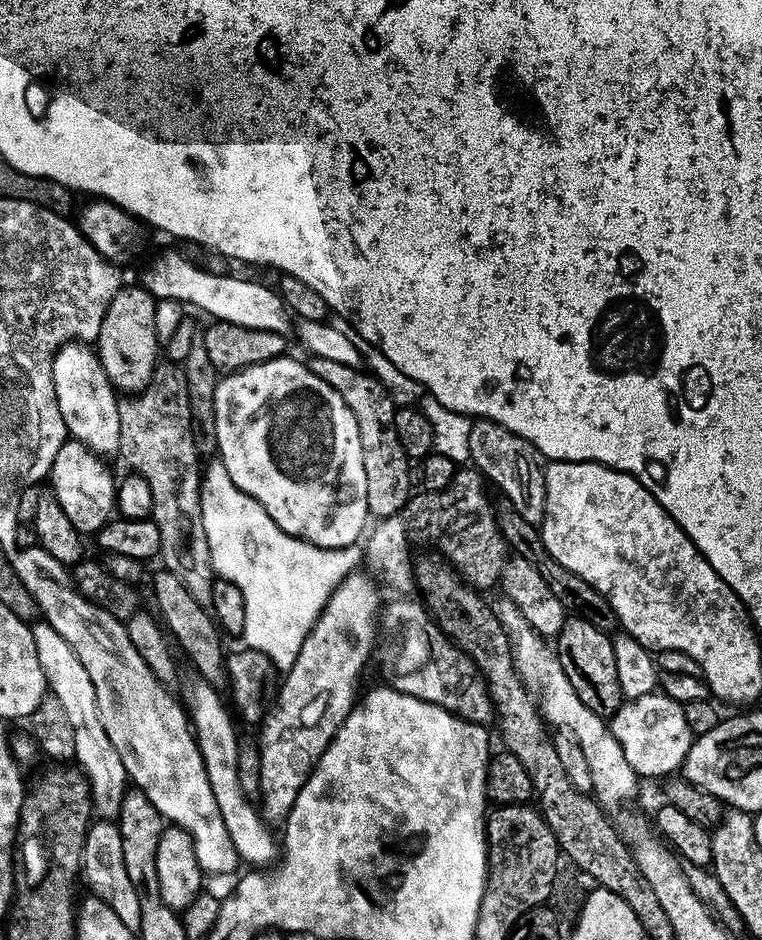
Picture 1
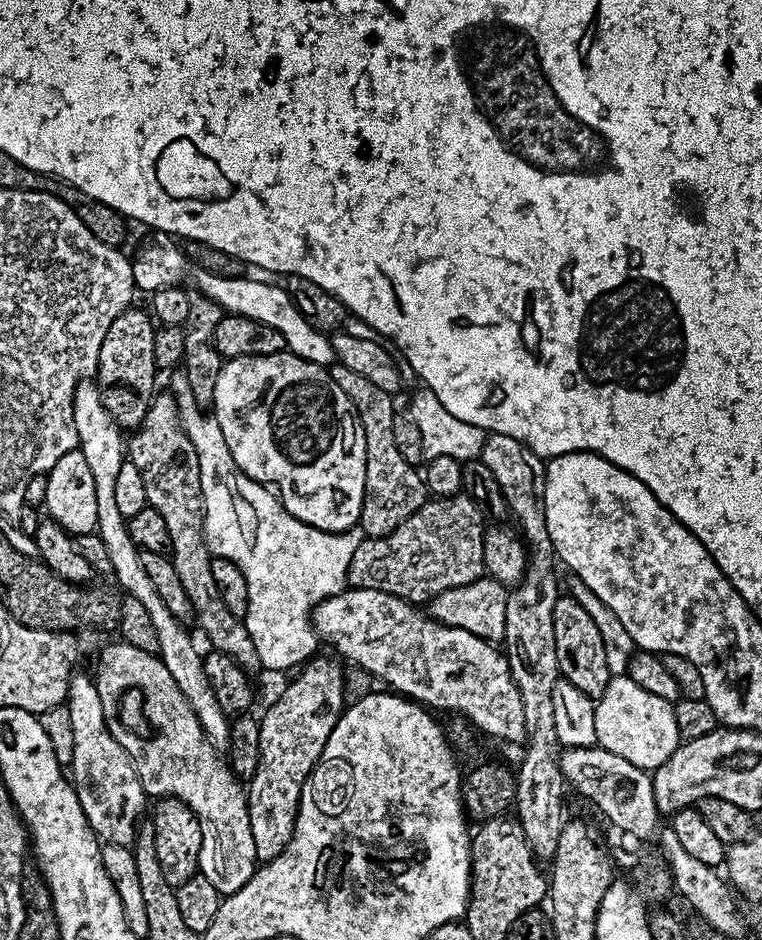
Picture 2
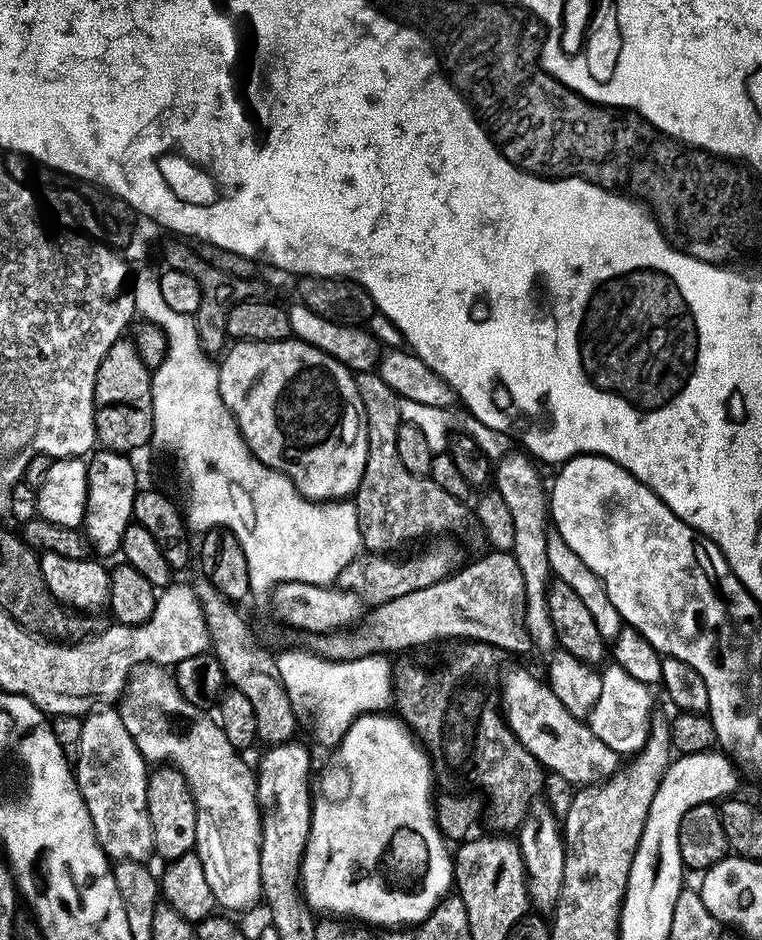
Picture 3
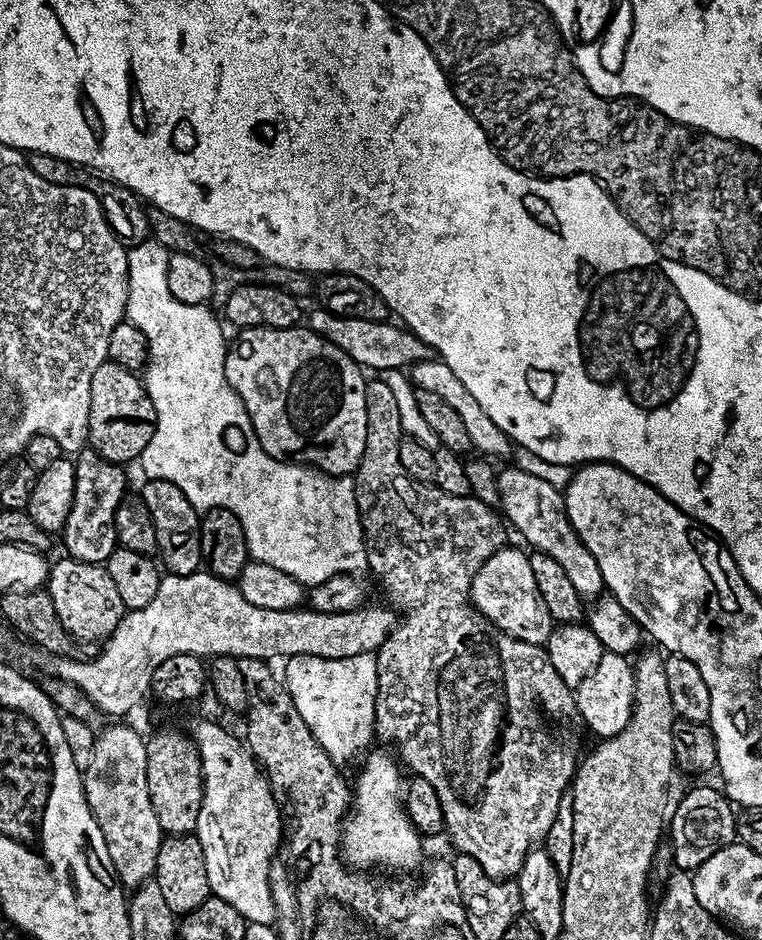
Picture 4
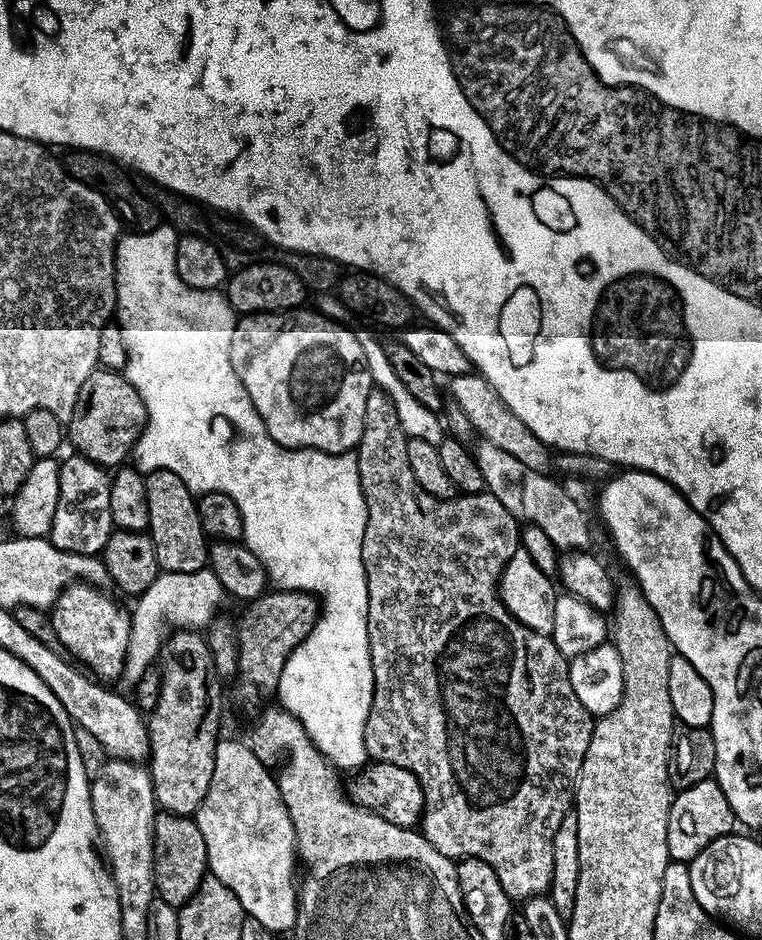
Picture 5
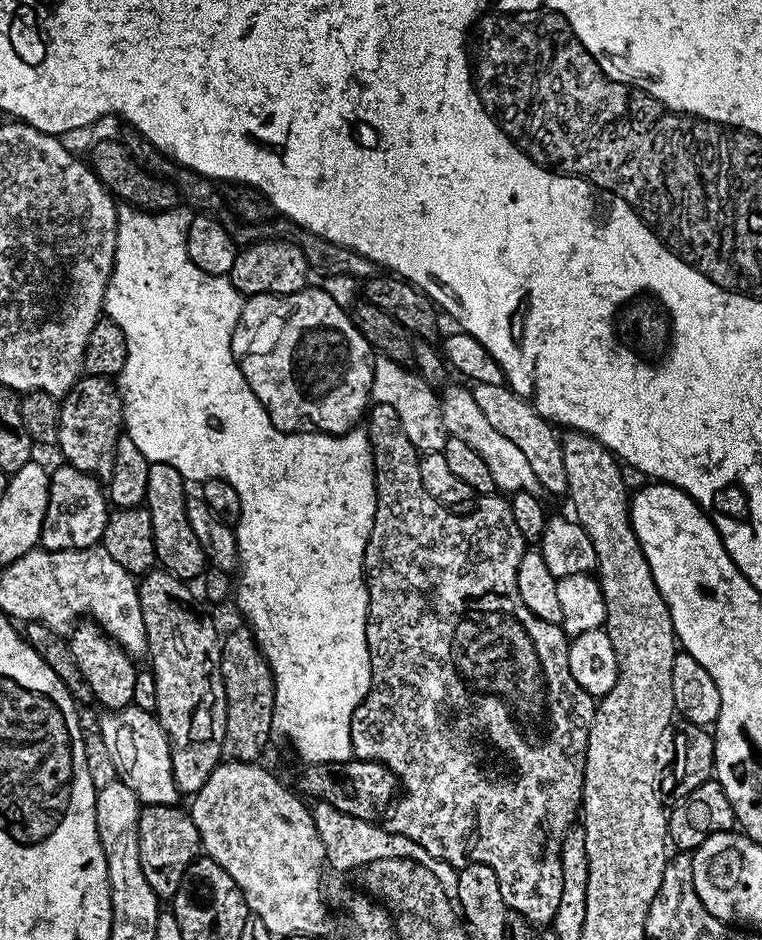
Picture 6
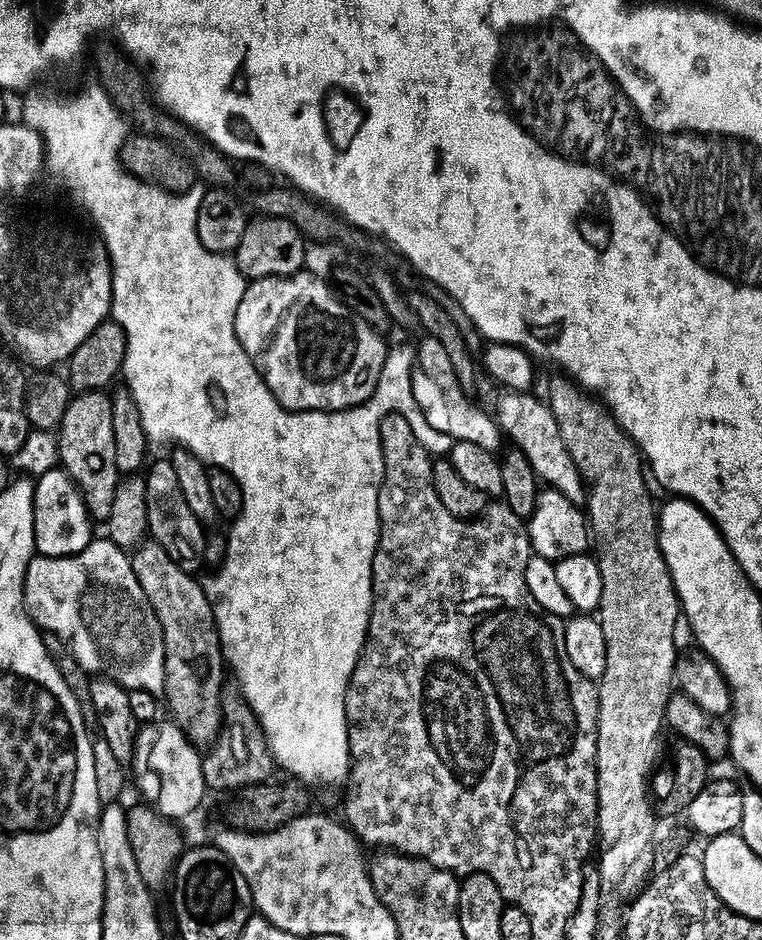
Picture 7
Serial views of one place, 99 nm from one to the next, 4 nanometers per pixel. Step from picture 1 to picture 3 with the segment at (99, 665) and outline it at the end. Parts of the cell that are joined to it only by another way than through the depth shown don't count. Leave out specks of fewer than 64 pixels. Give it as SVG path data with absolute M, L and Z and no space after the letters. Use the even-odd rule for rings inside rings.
M142 664L128 678L128 685L118 701L122 726L130 730L134 746L144 759L156 766L177 768L186 778L192 797L196 799L196 847L197 856L204 863L206 882L214 890L214 898L221 909L248 908L261 899L260 890L260 807L256 801L256 774L253 765L243 760L237 748L230 744L226 734L215 719L212 720L201 709L196 708L181 694L176 677L165 665Z

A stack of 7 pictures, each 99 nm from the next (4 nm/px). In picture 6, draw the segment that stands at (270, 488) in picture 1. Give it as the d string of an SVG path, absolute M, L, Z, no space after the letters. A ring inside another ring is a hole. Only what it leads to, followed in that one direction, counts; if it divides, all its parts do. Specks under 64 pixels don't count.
M315 286L285 296L267 292L247 297L232 335L232 353L250 390L254 390L258 402L270 414L270 422L283 432L315 430L341 436L361 423L369 407L374 367L372 347L362 338L346 308L330 293Z

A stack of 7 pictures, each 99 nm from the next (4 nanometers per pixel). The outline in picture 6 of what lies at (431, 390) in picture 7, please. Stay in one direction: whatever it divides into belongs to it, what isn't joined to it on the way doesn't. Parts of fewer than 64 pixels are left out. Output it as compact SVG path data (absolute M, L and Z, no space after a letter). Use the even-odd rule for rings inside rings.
M452 382L439 393L442 422L448 435L462 438L462 442L466 442L466 446L471 446L480 455L490 469L490 474L494 477L497 489L501 493L539 493L541 491L540 483L534 470L530 470L530 462L526 462L522 450L518 450L518 446L514 446L514 442L510 442L510 438L504 437L499 430L494 430L494 425L482 414L478 402L474 402L472 388L464 387L466 388L459 388L455 382Z

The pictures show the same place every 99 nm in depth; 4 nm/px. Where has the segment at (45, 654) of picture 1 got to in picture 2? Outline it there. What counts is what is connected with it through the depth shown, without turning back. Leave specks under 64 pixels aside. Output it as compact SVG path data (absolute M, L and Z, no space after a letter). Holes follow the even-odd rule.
M77 675L69 683L66 701L66 706L70 710L70 722L74 726L74 758L70 765L70 783L78 794L82 814L86 814L88 825L96 832L97 837L104 844L128 846L135 841L136 830L142 823L140 815L144 812L146 793L132 764L130 754L126 754L118 738L114 738L114 734L110 734L106 726L106 718L102 714L102 698L98 698L95 679L91 675L79 676Z

